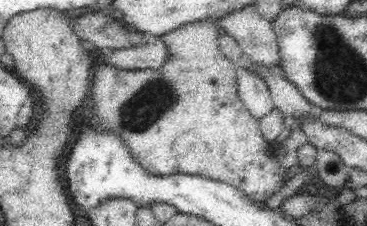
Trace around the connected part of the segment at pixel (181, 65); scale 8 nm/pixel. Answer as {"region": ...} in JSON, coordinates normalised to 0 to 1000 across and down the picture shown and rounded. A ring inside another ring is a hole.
{"region":[[[550,84],[550,93],[534,93],[507,115],[496,115],[477,137],[452,146],[452,155],[436,164],[436,181],[450,195],[455,212],[452,274],[433,305],[376,305],[376,310],[322,310],[294,288],[267,296],[251,319],[248,398],[251,447],[256,447],[259,527],[270,544],[270,562],[283,580],[316,593],[338,642],[349,646],[360,699],[371,704],[381,735],[392,739],[403,765],[414,774],[477,774],[477,770],[510,770],[540,774],[561,783],[578,801],[599,801],[627,819],[635,819],[643,836],[665,850],[681,885],[692,885],[698,898],[719,898],[725,881],[736,881],[747,854],[763,845],[779,801],[774,788],[774,739],[763,735],[752,681],[728,681],[733,624],[717,611],[714,584],[706,566],[706,531],[673,491],[673,478],[662,465],[662,451],[651,438],[649,372],[646,372],[646,292],[627,274],[608,243],[602,208],[594,190],[602,164],[599,102],[594,84]]]}

